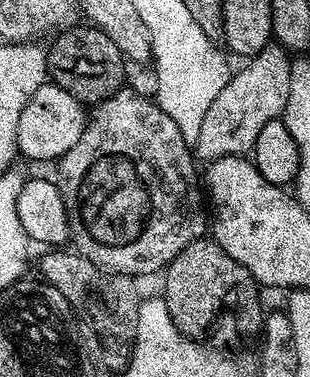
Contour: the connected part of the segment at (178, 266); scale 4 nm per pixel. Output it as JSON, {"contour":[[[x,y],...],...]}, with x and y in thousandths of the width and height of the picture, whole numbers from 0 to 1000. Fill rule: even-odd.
{"contour":[[[648,634],[606,647],[529,716],[535,777],[529,796],[574,875],[603,894],[661,897],[661,883],[690,862],[690,849],[729,817],[729,830],[755,841],[755,862],[781,883],[829,886],[845,870],[852,817],[839,759],[800,708],[774,708],[735,666],[723,666],[687,634]]]}

